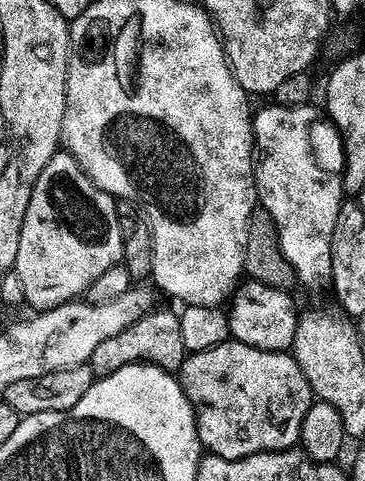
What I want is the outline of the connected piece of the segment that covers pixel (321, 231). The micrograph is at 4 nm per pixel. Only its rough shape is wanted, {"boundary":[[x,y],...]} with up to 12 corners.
{"boundary":[[311,103],[252,125],[259,207],[308,288],[332,279],[343,179],[312,153]]}

